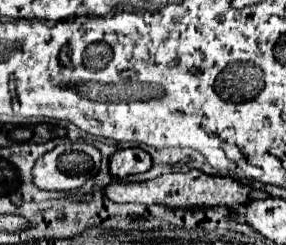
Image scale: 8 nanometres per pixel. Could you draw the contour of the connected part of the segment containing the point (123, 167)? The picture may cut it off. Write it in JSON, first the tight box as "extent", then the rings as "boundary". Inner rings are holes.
{"extent":[110,147,152,177],"boundary":[[[132,147],[132,149],[120,149],[112,155],[110,159],[110,173],[112,177],[128,177],[134,173],[144,173],[152,169],[152,157],[140,149],[140,147]]]}

